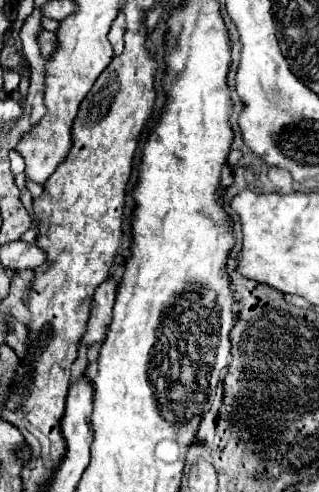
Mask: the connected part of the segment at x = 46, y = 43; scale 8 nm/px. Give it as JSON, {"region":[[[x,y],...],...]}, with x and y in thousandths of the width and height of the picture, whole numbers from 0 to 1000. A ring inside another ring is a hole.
{"region":[[[135,61],[135,65],[129,65],[129,73],[122,73],[122,89],[129,89],[129,110],[135,110],[141,118],[154,118],[154,114],[160,114],[160,106],[179,98],[172,69],[166,69],[166,65]]]}

